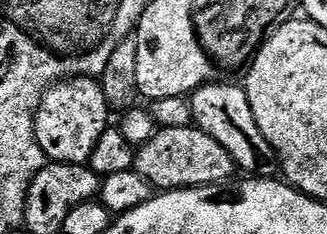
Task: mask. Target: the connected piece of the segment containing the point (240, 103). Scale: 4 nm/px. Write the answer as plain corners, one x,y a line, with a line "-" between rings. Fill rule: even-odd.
207,83
205,87
192,92
190,102
195,126
213,135
218,145
222,145
222,149
234,157
237,168
245,176
270,179
277,174
276,150
270,141
266,141
266,137
262,137
262,129
258,129
258,121
254,121
254,113
243,86
234,83

